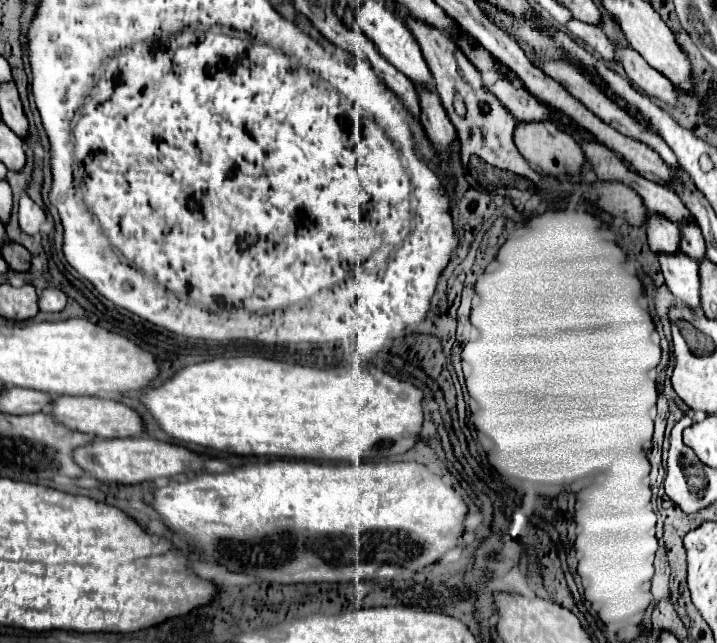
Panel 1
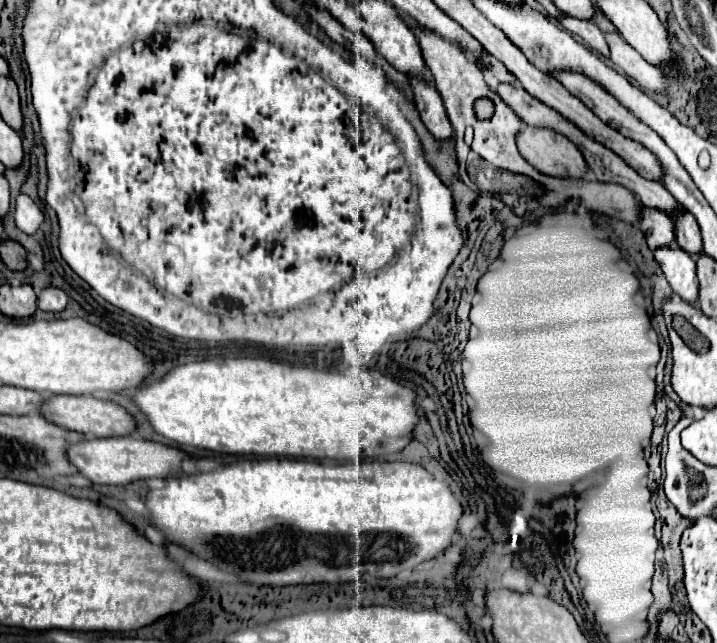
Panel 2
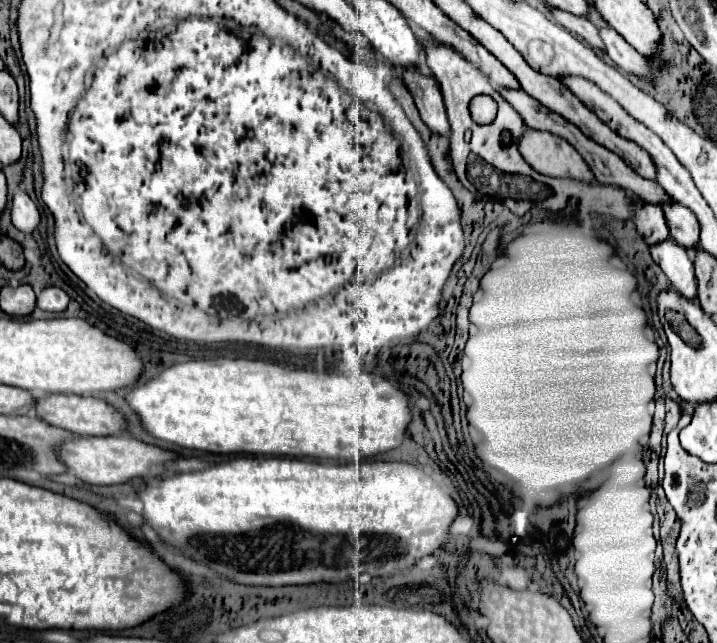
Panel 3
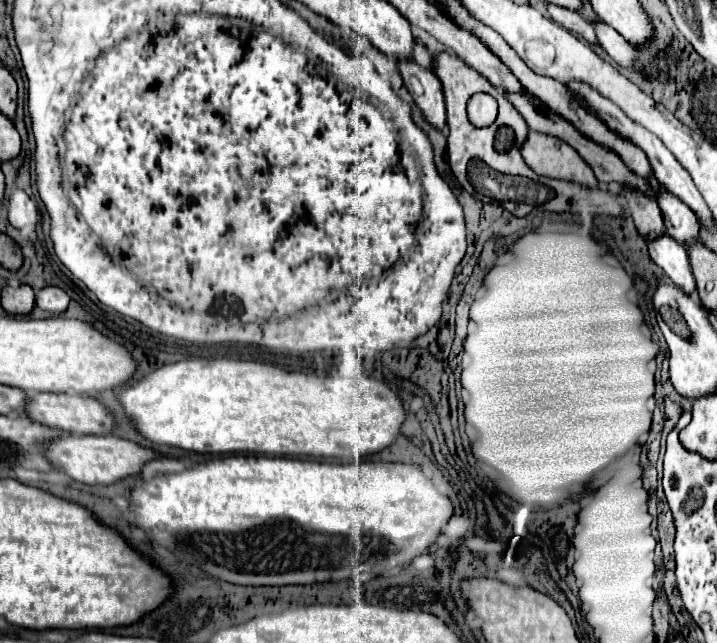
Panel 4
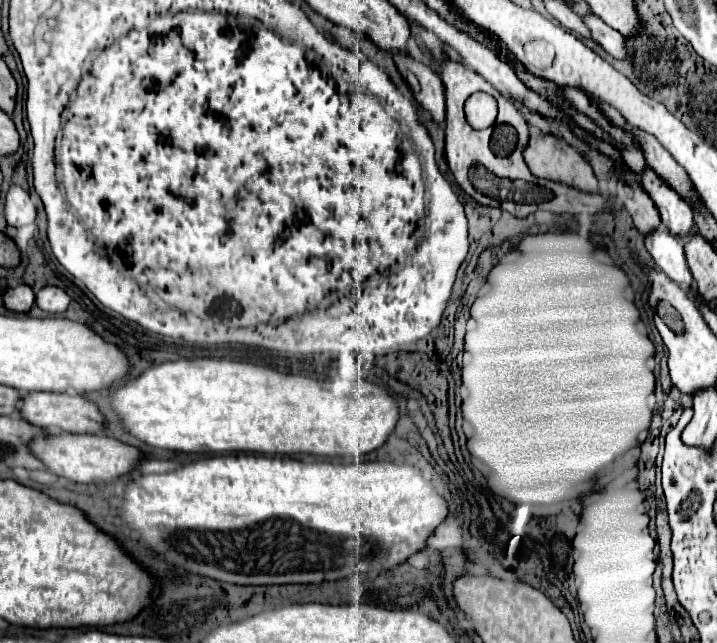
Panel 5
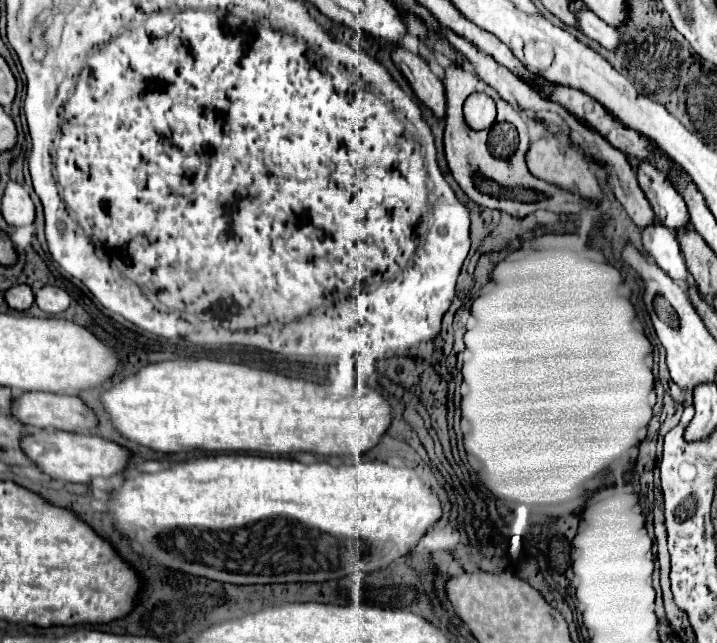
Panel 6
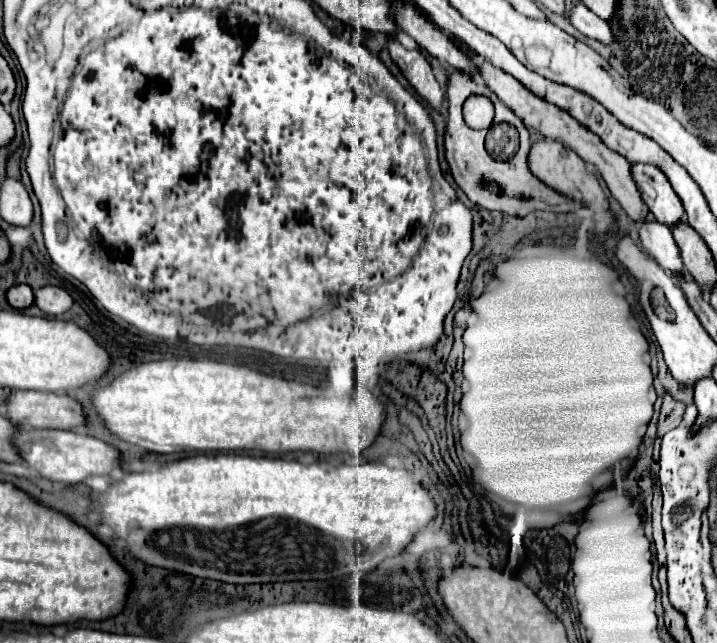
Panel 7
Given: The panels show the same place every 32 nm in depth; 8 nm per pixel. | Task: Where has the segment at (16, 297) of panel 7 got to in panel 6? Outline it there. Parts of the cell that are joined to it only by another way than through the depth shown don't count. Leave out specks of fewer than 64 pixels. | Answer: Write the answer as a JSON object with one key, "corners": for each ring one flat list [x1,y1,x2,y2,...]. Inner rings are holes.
{"corners":[[18,284,18,286,8,288,4,298,6,298,6,304,18,312,24,312,34,304,34,292,28,284]]}

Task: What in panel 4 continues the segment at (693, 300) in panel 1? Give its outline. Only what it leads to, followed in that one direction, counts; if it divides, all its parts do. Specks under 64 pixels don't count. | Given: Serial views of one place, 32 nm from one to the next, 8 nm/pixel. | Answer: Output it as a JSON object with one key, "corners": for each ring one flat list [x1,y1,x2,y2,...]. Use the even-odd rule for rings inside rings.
{"corners":[[664,236,664,240,652,240,652,244,648,244,648,252,674,286,678,286,688,296,694,294,696,280,688,252,682,244,676,244,676,240,672,240,670,236]]}

